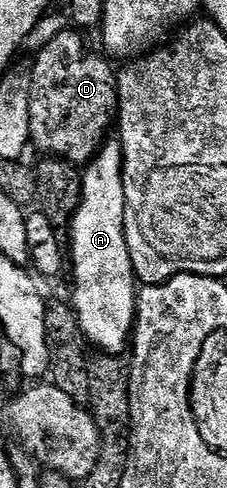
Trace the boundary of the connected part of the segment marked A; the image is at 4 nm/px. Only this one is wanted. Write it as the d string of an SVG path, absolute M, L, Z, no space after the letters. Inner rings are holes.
M110 139L82 173L82 198L68 222L68 261L74 264L72 308L83 338L98 351L111 355L121 354L125 345L127 348L136 312L136 278L126 242L125 210L122 143Z

